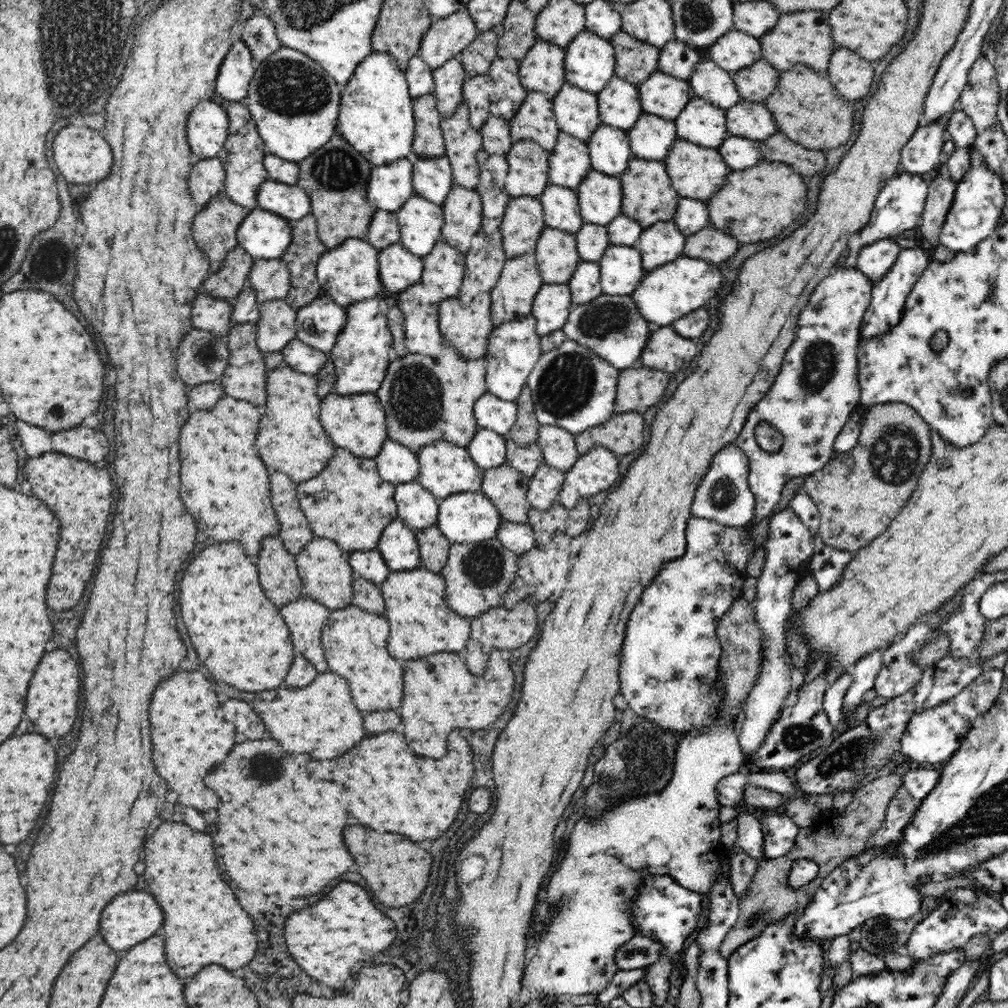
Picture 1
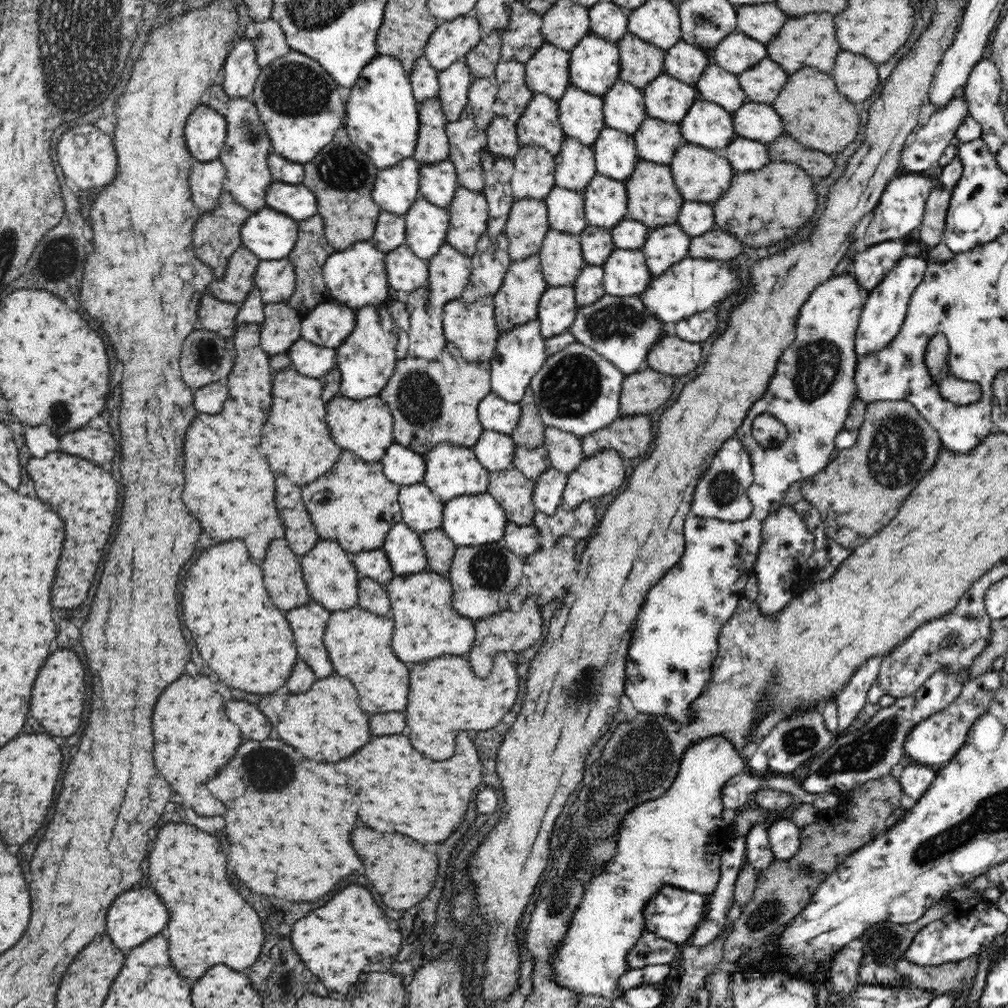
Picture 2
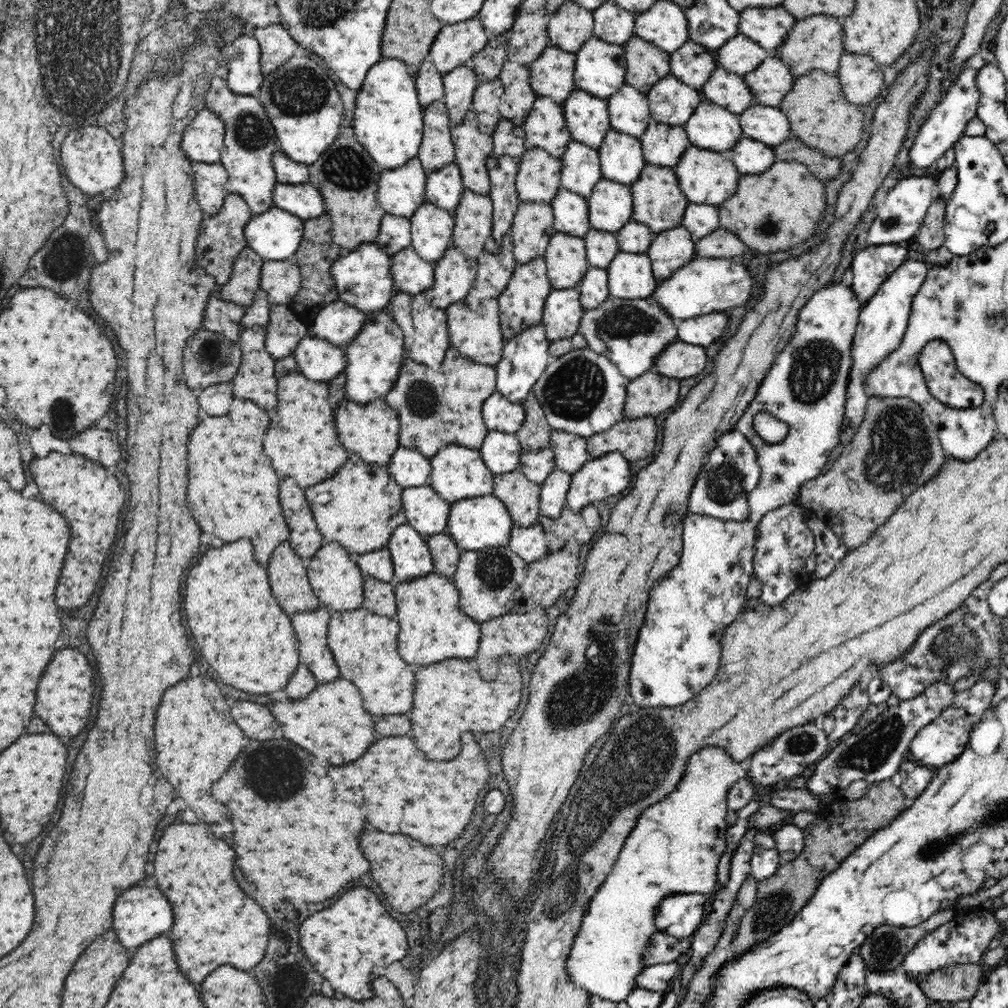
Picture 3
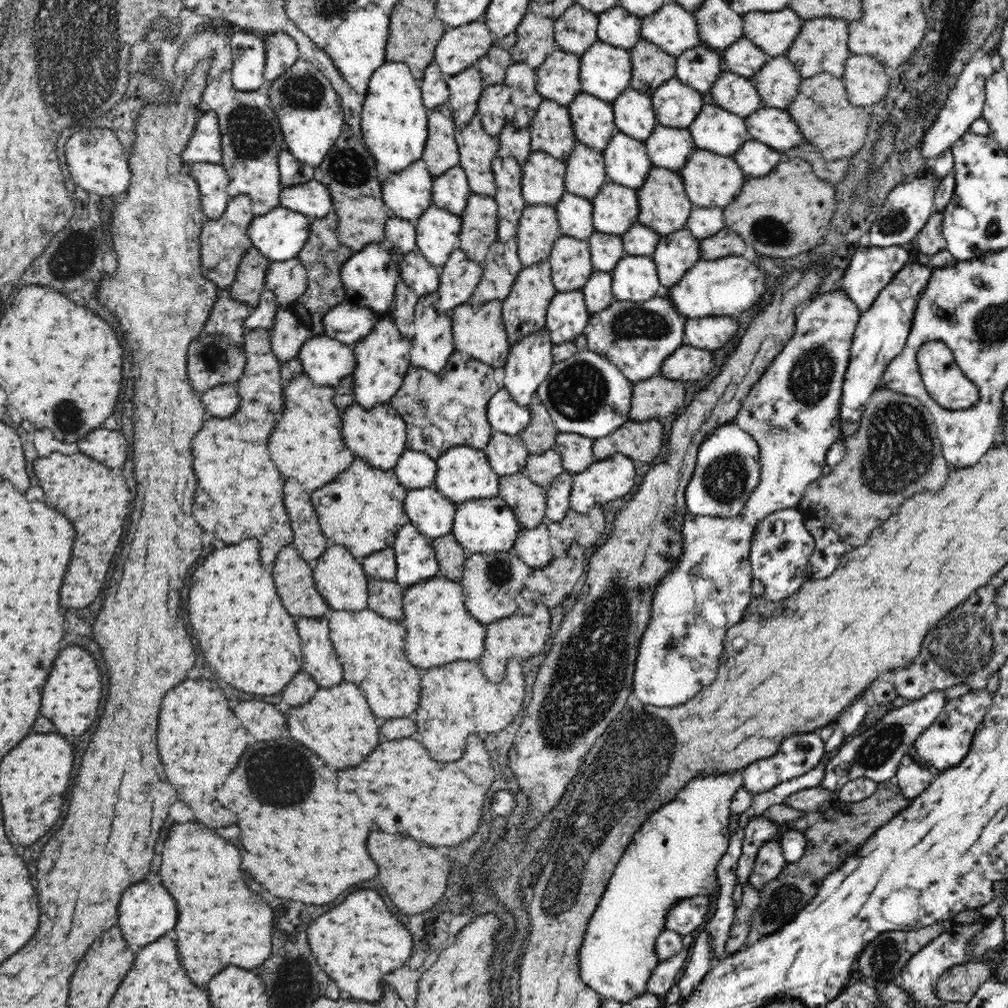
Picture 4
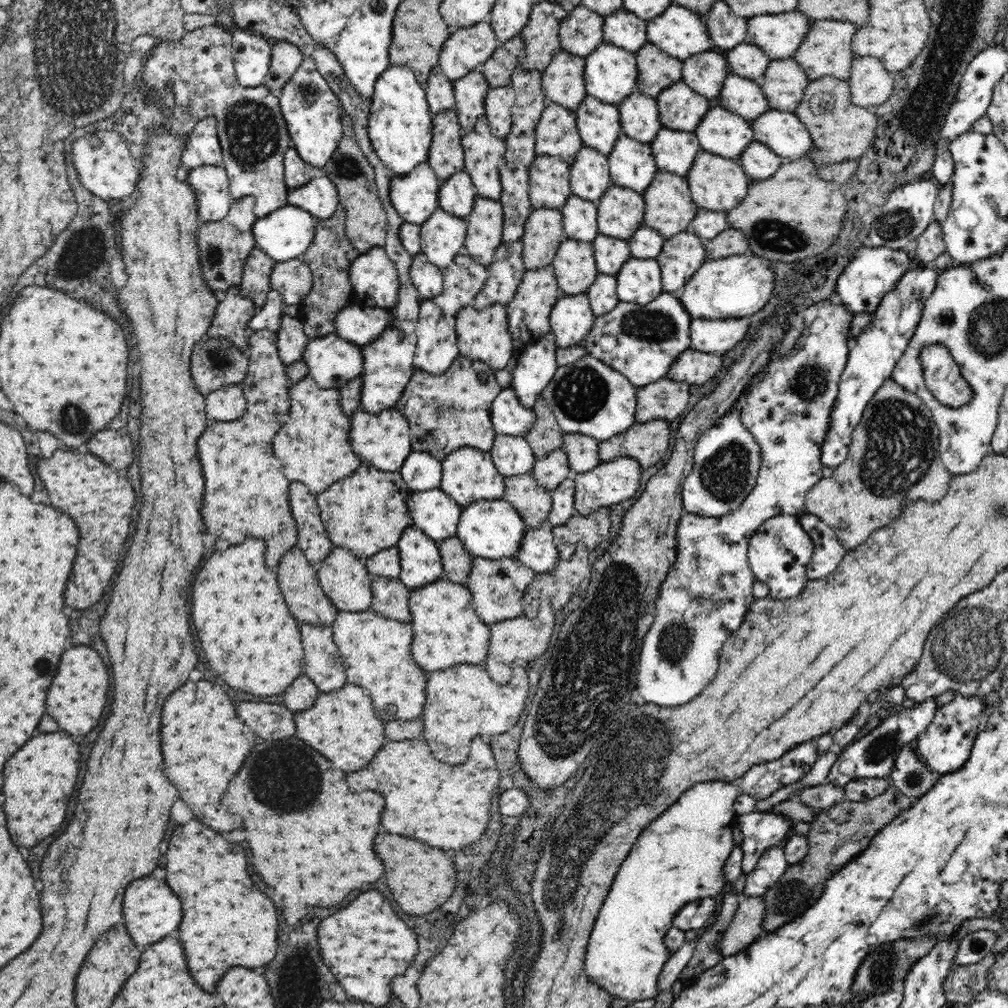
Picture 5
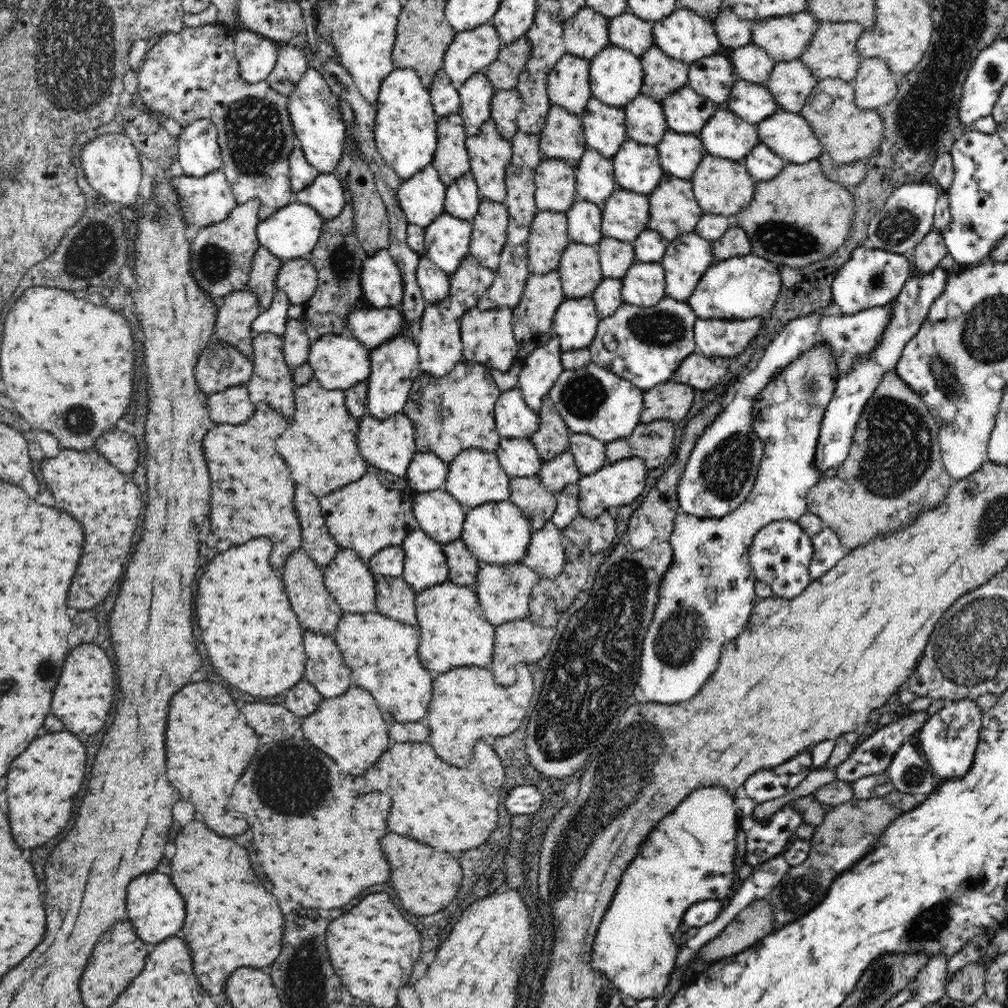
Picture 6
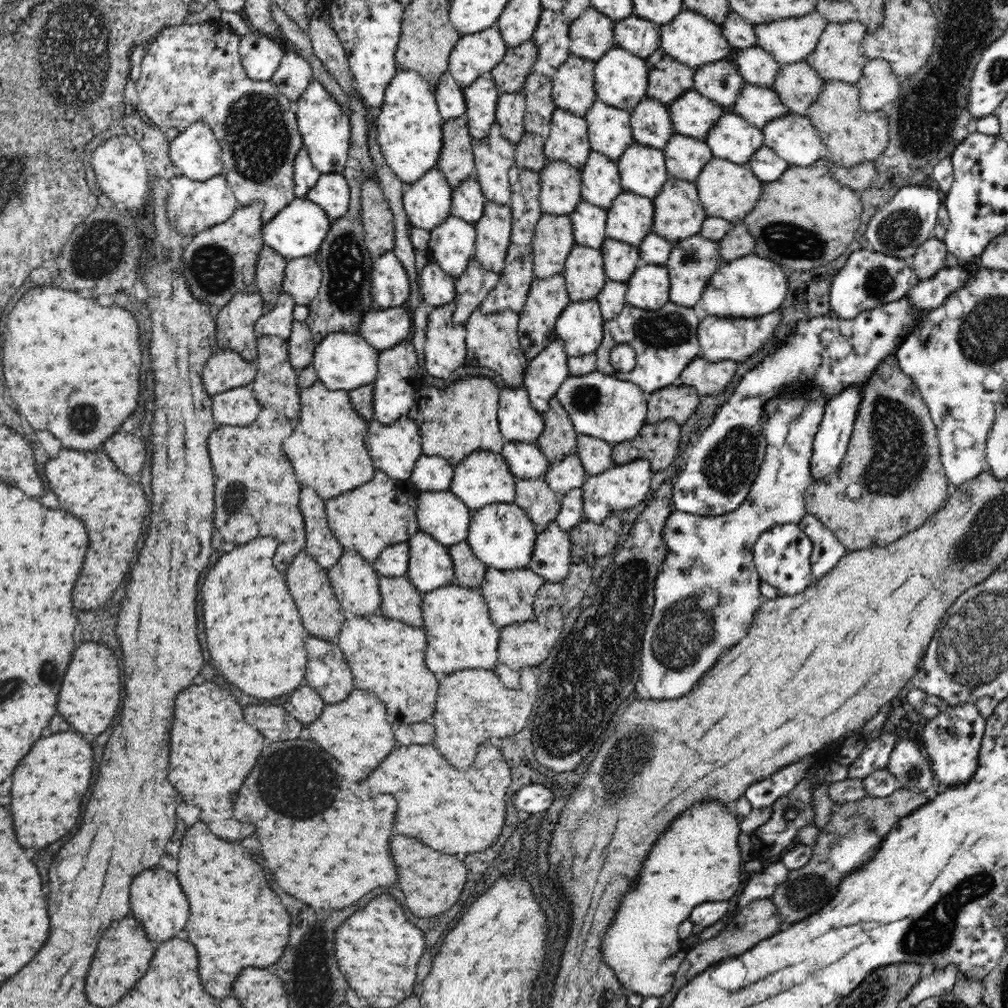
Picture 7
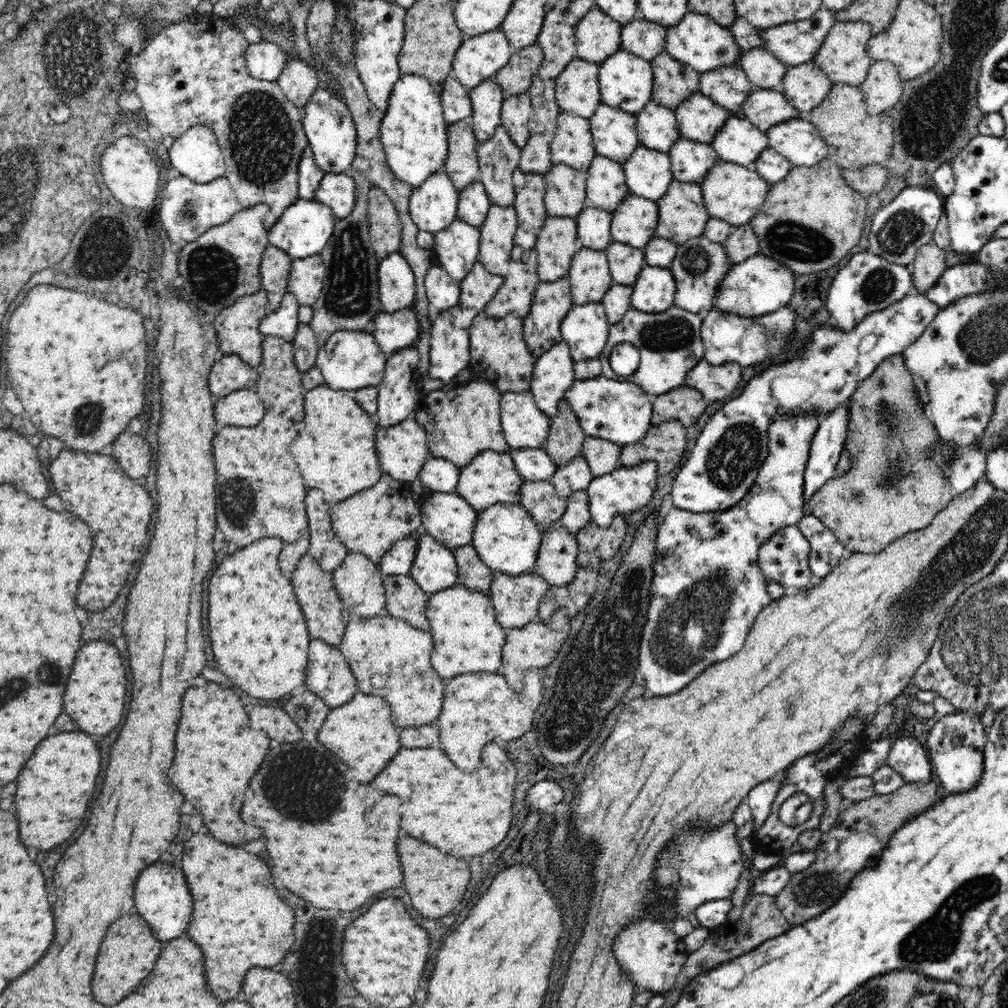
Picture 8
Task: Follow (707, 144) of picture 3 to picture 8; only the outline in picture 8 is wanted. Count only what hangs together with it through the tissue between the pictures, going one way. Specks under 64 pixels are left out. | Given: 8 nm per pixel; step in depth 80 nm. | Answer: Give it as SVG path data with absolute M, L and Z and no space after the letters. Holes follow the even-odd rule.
M733 115L716 133L711 145L720 160L740 166L753 167L754 163L759 159L760 153L769 147L769 140L768 135L757 126L754 126L748 119L743 118L741 115Z

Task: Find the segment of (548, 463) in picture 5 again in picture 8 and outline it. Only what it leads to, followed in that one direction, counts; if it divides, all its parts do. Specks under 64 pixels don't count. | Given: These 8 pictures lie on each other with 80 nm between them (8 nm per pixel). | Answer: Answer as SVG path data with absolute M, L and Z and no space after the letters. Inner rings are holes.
M578 456L576 460L570 461L566 466L559 467L551 483L556 487L558 495L568 498L574 492L587 492L594 477L588 461Z

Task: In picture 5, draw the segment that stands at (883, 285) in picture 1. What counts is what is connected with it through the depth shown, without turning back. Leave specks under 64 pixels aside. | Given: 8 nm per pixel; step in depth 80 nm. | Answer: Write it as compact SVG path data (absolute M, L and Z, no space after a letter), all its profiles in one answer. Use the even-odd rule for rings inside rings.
M930 266L910 269L897 282L896 288L882 299L873 314L871 325L850 347L845 368L840 376L838 394L830 410L829 430L821 447L823 467L836 469L846 461L851 446L852 431L862 420L868 401L872 400L875 392L884 384L884 380L892 376L896 363L912 340L923 313L923 302L926 302L935 291L940 272L941 270Z

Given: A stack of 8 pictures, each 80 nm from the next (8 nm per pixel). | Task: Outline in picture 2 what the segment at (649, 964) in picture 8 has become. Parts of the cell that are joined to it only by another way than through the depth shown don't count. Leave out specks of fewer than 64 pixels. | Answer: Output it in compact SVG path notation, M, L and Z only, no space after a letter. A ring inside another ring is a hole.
M710 737L697 742L694 746L690 746L690 750L686 750L683 754L677 777L671 784L671 788L657 799L645 802L643 805L632 809L631 812L623 818L617 840L617 853L614 855L614 858L611 858L611 860L603 866L603 871L597 874L585 888L585 895L583 901L580 903L580 908L576 911L576 918L574 918L572 926L568 929L568 936L564 938L564 946L562 946L560 950L557 950L553 958L556 981L558 981L562 987L575 990L581 996L598 994L598 996L604 996L604 998L610 998L610 1000L623 997L625 990L620 987L620 978L624 978L624 974L628 974L628 972L634 970L632 966L629 965L629 962L627 962L627 958L629 957L628 953L636 948L638 940L642 940L642 936L648 932L648 927L646 927L646 906L648 906L648 903L659 893L659 890L664 885L672 885L672 887L676 889L701 895L710 894L710 892L713 893L714 890L716 890L721 875L721 858L729 841L728 835L726 834L728 826L722 821L722 811L724 810L722 789L726 786L725 782L728 782L734 775L746 773L746 768L747 766L744 765L744 759L742 759L740 753L734 749L734 745L726 740L726 737Z

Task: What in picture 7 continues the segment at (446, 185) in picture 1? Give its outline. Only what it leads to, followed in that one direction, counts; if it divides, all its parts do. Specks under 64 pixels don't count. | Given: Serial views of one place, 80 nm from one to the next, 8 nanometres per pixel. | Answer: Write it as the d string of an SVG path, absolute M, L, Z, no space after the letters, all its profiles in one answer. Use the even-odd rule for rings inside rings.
M477 177L464 179L452 193L451 215L475 225L483 217L488 200Z

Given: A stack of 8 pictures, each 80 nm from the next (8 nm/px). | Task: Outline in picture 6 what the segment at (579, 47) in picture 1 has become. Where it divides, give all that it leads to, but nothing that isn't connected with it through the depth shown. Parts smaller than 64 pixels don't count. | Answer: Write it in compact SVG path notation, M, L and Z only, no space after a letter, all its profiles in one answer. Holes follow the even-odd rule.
M612 45L604 48L591 60L589 73L593 97L608 106L623 109L638 95L642 95L642 86L644 86L643 66L640 57L632 54L629 50Z

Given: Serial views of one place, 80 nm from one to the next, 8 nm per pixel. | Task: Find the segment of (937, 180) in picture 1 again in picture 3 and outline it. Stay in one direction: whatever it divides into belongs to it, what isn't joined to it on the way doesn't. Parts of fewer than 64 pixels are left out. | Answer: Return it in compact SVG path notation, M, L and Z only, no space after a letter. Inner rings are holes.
M936 198L928 209L922 226L916 232L918 244L929 251L936 250L944 244L945 206L946 203L942 199Z

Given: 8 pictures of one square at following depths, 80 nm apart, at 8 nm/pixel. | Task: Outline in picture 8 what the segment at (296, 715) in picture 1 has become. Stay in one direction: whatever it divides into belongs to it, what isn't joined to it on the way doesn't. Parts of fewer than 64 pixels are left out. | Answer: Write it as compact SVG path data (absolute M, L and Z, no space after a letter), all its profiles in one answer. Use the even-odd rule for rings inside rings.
M360 692L348 704L330 710L329 714L316 734L318 741L354 770L358 782L372 782L402 748L398 728L390 720L390 706L382 697L364 696Z

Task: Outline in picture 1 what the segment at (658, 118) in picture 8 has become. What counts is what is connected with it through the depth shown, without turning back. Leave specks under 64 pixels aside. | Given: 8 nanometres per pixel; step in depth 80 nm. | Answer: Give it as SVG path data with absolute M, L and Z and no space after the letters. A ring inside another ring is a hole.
M614 76L597 95L601 122L628 132L640 118L643 108L636 85Z

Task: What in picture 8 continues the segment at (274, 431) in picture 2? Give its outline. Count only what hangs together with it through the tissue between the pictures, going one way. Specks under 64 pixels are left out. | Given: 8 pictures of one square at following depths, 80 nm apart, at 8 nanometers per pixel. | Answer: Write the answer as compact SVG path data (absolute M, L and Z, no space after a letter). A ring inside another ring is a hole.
M328 385L313 388L305 394L304 434L292 444L304 486L318 488L329 504L347 501L364 490L370 490L384 474L376 448L376 417L367 413L354 396L355 391L333 389Z

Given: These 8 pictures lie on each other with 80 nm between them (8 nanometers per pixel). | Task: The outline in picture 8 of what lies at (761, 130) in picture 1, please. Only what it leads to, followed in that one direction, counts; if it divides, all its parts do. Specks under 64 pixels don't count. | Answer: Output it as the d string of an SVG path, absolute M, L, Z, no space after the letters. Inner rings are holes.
M807 116L781 122L765 133L769 147L787 158L793 166L811 167L829 154L820 131Z

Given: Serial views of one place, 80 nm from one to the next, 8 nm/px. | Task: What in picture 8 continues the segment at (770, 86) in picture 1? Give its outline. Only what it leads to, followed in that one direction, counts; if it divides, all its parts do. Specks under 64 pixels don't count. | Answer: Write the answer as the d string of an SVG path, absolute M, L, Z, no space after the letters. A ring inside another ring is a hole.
M813 60L788 67L786 74L781 84L781 92L796 110L806 116L813 108L825 102L835 85Z

